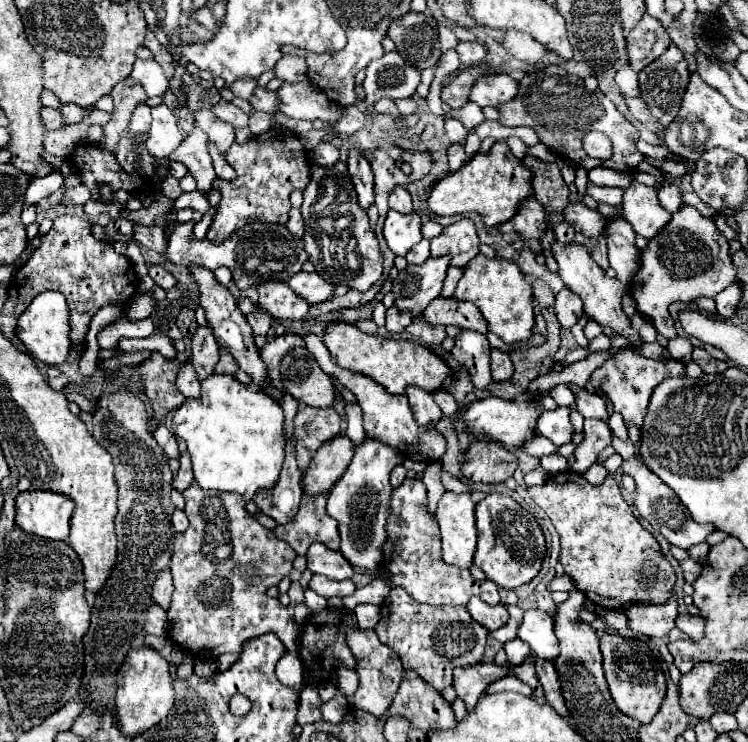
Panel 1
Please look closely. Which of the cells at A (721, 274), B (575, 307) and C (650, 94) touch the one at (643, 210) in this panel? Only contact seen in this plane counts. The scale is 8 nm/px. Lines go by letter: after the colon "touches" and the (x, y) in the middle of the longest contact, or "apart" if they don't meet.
A: touches (662, 229)
B: apart
C: apart

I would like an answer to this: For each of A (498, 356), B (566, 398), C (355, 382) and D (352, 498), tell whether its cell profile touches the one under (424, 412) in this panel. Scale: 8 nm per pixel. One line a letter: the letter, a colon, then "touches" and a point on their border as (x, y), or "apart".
A: apart
B: apart
C: touches (412, 413)
D: apart

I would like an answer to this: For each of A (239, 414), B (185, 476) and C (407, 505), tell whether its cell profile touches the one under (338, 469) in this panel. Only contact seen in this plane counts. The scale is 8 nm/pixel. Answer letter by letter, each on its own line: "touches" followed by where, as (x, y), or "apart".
A: apart
B: apart
C: apart

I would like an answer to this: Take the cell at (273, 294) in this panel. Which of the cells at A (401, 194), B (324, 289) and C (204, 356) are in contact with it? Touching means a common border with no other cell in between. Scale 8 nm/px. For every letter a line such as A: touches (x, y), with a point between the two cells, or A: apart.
A: apart
B: touches (297, 294)
C: apart

